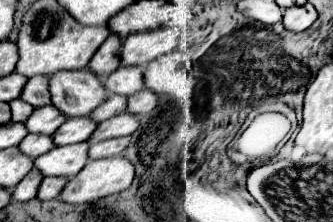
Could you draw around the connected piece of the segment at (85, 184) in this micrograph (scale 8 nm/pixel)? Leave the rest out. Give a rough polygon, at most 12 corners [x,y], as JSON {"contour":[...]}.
{"contour":[[124,156],[88,160],[60,198],[94,202],[132,184]]}

